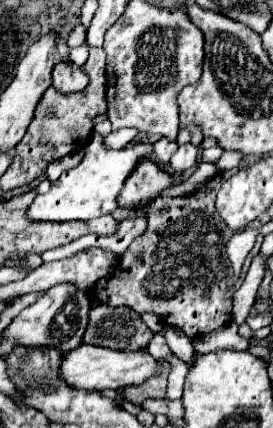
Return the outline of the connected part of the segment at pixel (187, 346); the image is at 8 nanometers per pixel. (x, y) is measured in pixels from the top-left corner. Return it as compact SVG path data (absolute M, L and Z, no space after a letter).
M163 326L163 336L167 340L167 346L173 350L173 354L177 354L185 364L193 362L193 340L189 340L181 330L177 330L175 326Z

